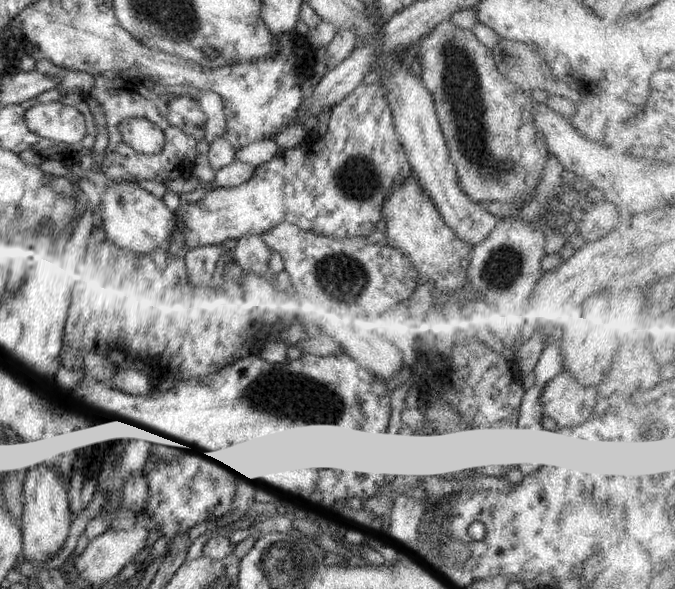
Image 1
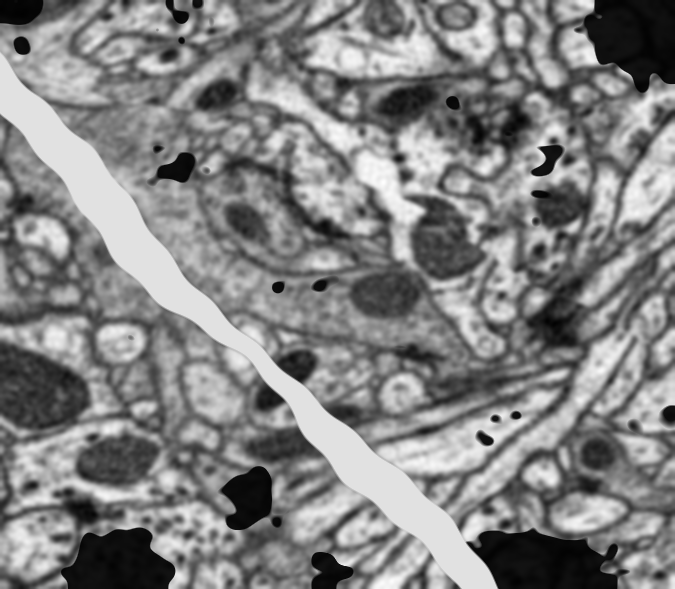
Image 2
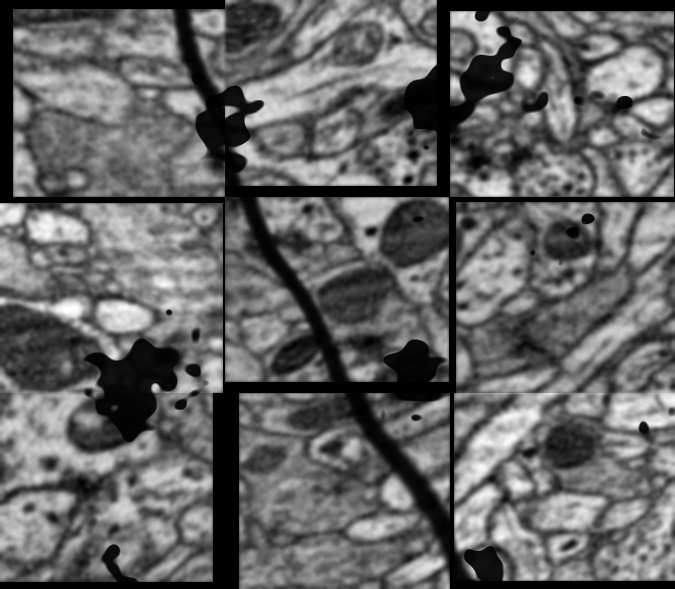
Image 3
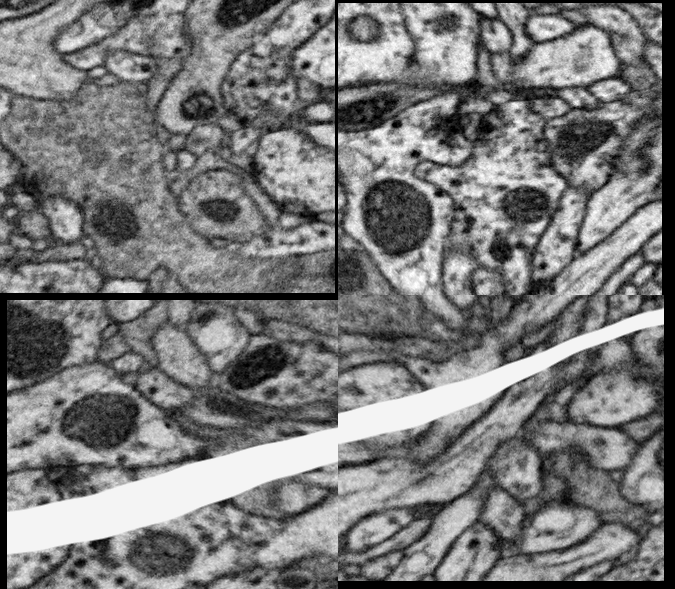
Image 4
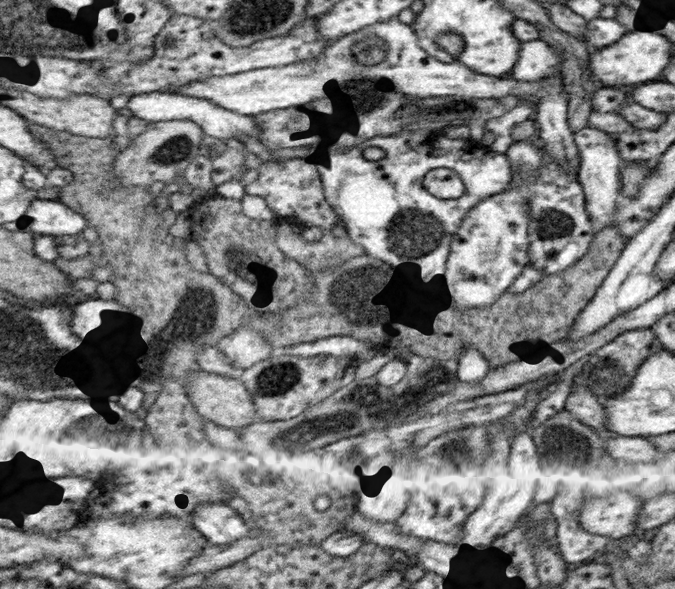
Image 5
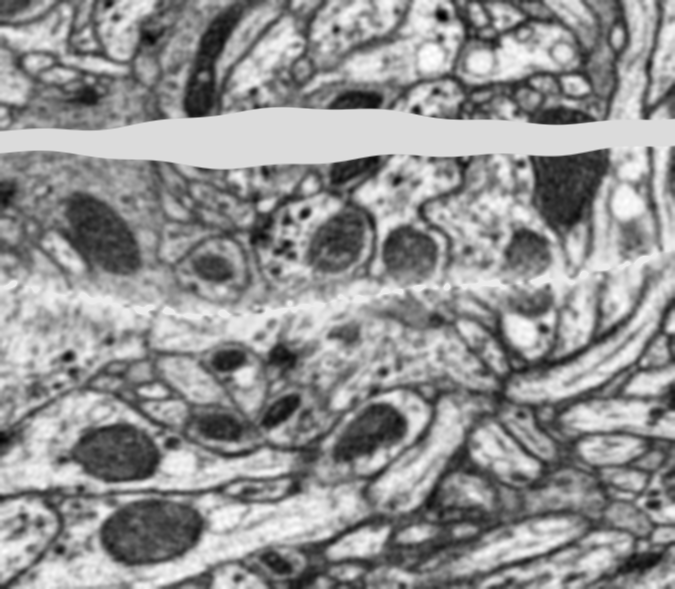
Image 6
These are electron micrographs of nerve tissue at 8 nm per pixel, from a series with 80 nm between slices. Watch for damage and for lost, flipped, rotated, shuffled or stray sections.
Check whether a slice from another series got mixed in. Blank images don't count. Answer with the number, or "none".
1

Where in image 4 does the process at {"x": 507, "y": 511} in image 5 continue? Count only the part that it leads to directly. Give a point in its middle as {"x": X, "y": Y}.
{"x": 473, "y": 556}

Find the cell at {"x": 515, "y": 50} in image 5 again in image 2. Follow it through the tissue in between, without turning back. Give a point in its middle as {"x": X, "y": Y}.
{"x": 472, "y": 47}

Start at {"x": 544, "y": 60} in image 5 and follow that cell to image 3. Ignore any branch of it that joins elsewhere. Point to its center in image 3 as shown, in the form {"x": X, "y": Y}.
{"x": 529, "y": 72}

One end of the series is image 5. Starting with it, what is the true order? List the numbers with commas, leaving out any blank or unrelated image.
5, 3, 2, 4, 6

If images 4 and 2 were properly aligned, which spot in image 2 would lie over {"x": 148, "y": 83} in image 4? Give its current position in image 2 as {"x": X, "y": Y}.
{"x": 168, "y": 72}

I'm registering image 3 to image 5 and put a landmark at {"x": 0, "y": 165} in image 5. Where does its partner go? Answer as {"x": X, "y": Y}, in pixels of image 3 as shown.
{"x": 17, "y": 163}

